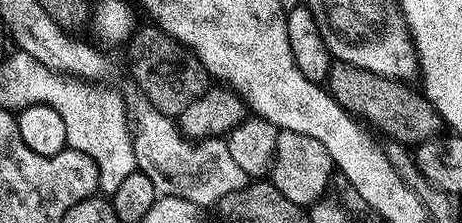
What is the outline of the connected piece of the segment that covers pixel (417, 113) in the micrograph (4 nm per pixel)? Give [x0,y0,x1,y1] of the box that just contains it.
[326,62,442,145]

